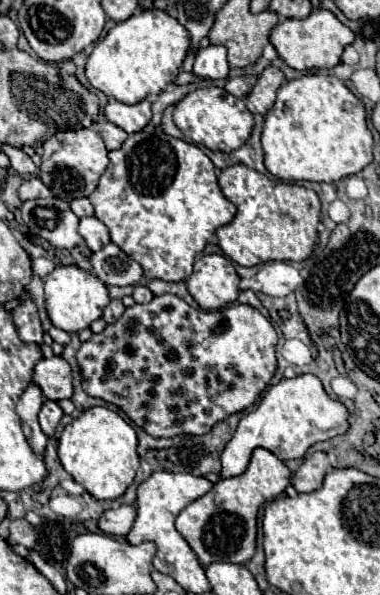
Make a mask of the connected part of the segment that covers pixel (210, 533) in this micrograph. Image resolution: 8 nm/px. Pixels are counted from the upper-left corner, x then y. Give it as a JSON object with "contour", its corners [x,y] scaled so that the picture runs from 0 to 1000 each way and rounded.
{"contour":[[[671,755],[661,778],[645,795],[603,805],[576,805],[555,825],[534,835],[492,849],[461,886],[497,913],[508,929],[518,933],[529,950],[550,950],[566,943],[597,946],[650,946],[671,933],[671,906],[676,906],[676,859],[692,845],[734,835],[761,815],[761,788],[703,755]]]}

